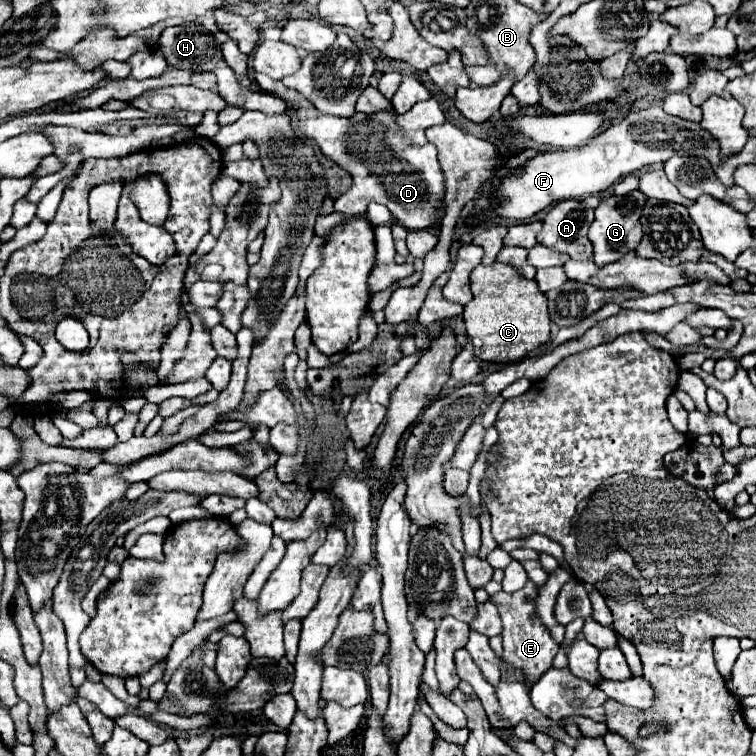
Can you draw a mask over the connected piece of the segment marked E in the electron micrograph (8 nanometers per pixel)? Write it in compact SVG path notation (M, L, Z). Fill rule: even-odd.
M528 580L522 589L514 593L499 591L499 593L489 597L489 601L493 601L497 605L501 621L503 621L503 633L501 633L501 637L503 637L503 653L501 653L501 661L505 661L509 669L523 673L523 679L525 679L523 683L527 685L527 689L531 689L531 685L535 681L539 681L539 677L547 669L551 669L551 661L559 651L559 645L553 641L553 637L547 633L547 629L543 627L543 623L535 615L534 600L537 594L537 586Z

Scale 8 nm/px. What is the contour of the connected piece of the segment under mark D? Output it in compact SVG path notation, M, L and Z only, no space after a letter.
M257 73L255 79L265 93L273 93L285 99L287 105L295 109L299 119L299 135L305 139L313 139L325 157L341 165L353 177L353 185L347 191L347 195L335 201L335 211L345 215L359 215L361 201L375 201L385 205L405 229L419 231L439 223L439 209L443 207L443 169L437 161L437 149L435 145L409 145L395 121L395 113L355 113L355 117L351 119L323 115L299 93L287 89L281 81L273 81L271 77L261 73Z

